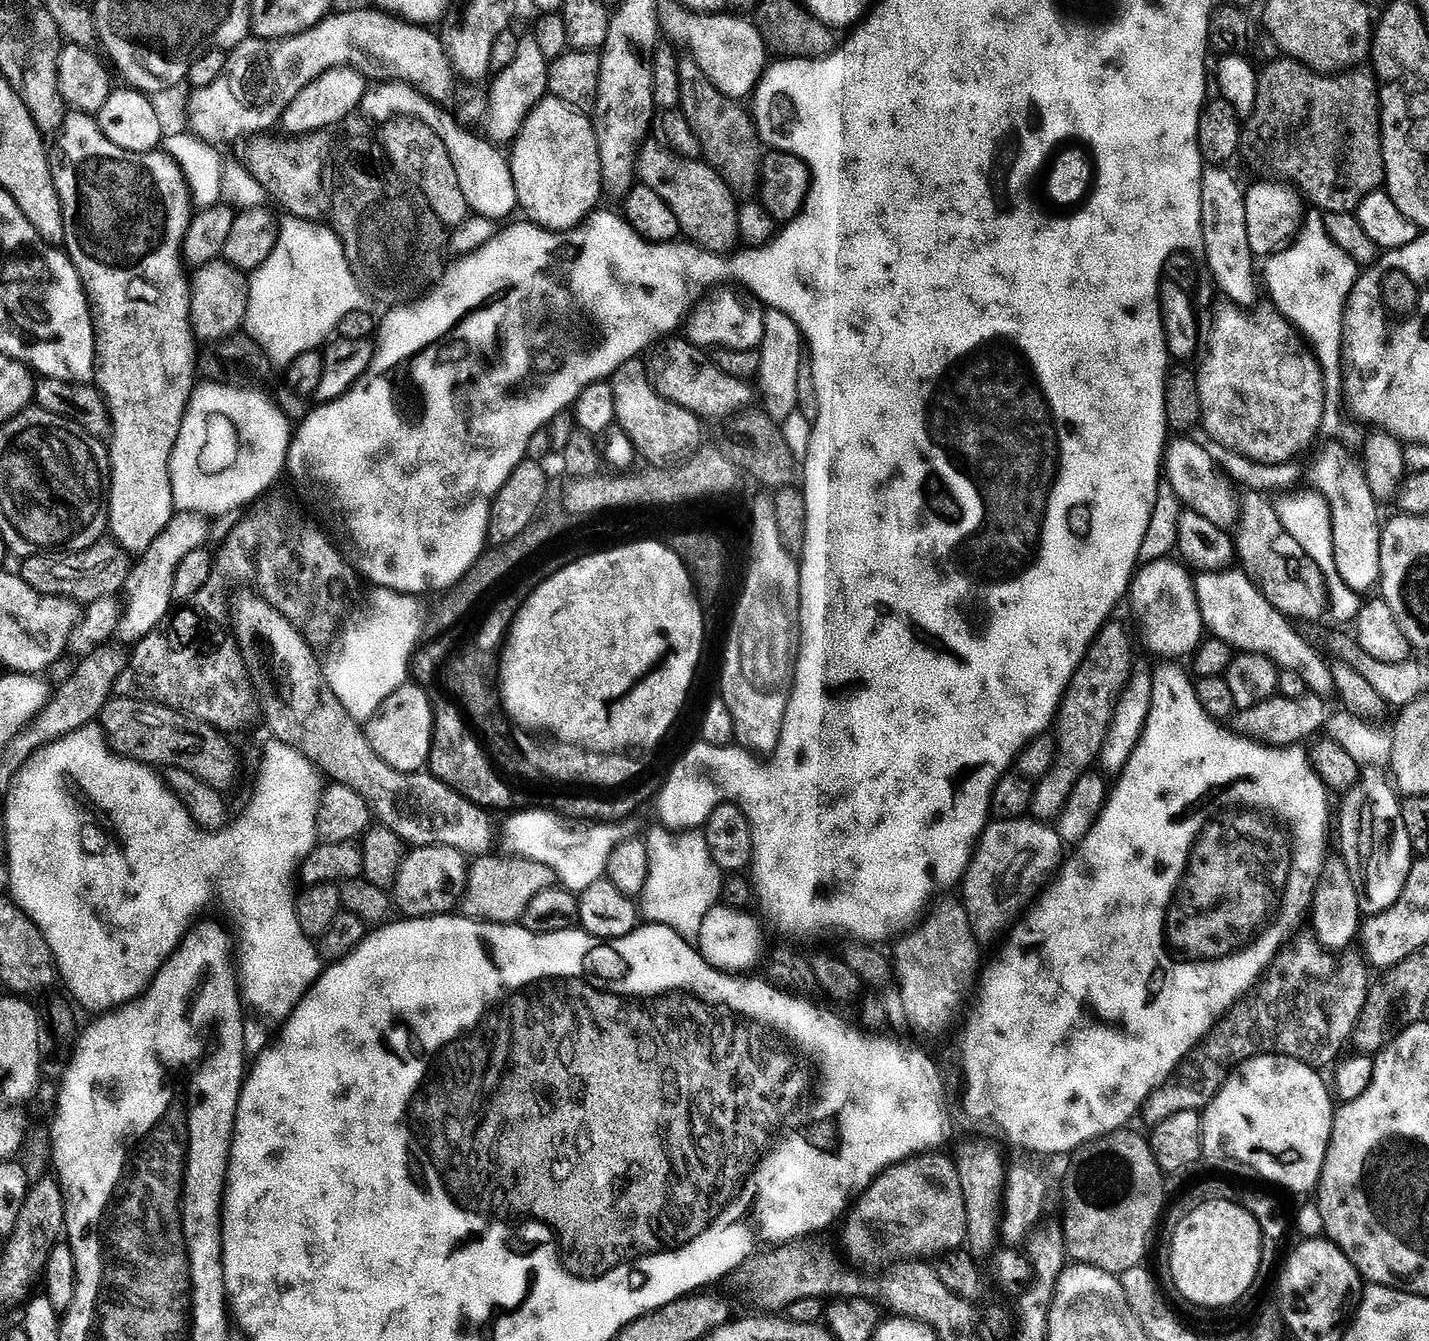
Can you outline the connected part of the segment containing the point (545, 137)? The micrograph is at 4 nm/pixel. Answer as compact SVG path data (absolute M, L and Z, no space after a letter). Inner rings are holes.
M537 106L524 119L522 130L516 135L516 162L514 175L517 188L519 211L525 212L527 219L540 228L551 232L570 232L580 227L593 212L597 211L600 191L606 188L602 162L599 156L599 138L591 119L584 116L579 108L556 106L560 108L543 108Z

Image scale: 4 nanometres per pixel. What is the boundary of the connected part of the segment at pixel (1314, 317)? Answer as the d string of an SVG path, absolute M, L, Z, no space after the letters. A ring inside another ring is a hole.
M1312 210L1303 217L1303 223L1300 230L1296 233L1288 247L1280 252L1276 252L1267 257L1265 266L1262 268L1262 280L1268 283L1268 292L1272 295L1272 300L1276 303L1275 311L1283 316L1301 336L1310 345L1316 354L1316 361L1320 363L1321 368L1329 369L1330 358L1338 366L1344 363L1344 313L1348 310L1348 299L1354 290L1358 279L1358 267L1345 253L1340 249L1327 234L1324 228L1324 218L1319 211Z

